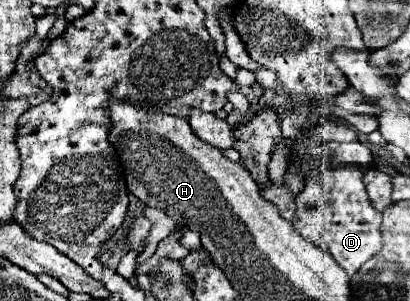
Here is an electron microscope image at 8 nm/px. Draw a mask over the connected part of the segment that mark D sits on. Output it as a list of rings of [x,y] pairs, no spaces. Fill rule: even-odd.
[[[322,163],[312,165],[310,175],[306,175],[304,189],[296,195],[294,201],[296,221],[292,227],[296,233],[330,253],[350,277],[382,249],[382,213],[372,207],[358,167],[338,165],[324,169]]]

